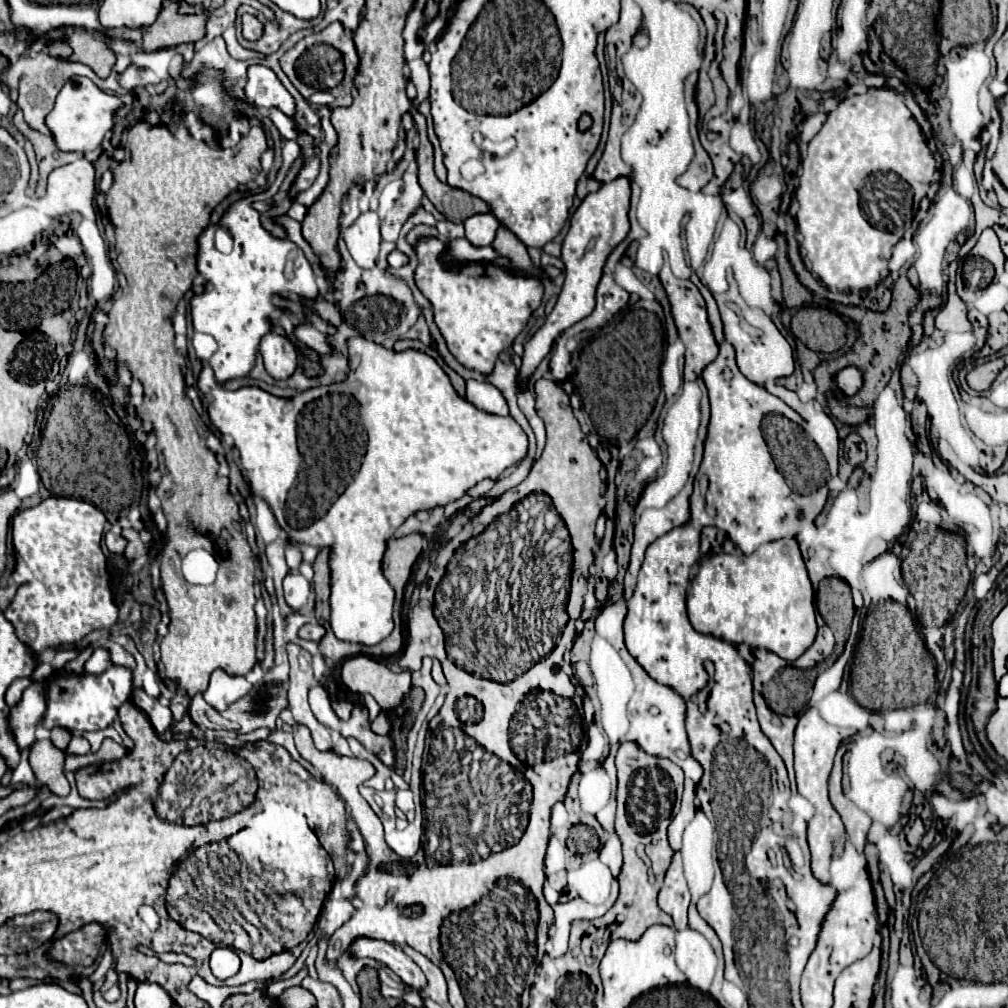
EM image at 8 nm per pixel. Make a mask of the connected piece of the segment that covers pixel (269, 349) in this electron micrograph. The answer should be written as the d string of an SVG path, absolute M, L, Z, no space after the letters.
M269 332L261 338L259 352L265 360L265 368L273 378L287 378L297 366L297 354L289 338Z

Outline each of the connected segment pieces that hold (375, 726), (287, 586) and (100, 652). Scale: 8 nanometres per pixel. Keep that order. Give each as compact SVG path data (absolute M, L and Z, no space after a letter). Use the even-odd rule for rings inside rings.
M381 712L381 716L377 716L373 722L371 722L371 730L377 732L377 734L387 734L391 730L389 726L389 718L387 718L387 712Z
M289 572L285 578L283 578L283 590L285 590L285 600L291 608L299 610L309 594L311 594L311 584L299 574L299 572Z
M95 648L91 658L85 662L85 674L101 674L111 666L109 650L107 648Z

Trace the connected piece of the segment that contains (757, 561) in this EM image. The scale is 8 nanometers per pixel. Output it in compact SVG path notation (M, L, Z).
M783 538L763 544L757 552L745 554L713 554L701 564L691 588L687 592L687 614L693 628L701 634L725 638L731 644L747 644L749 648L763 648L777 654L783 660L797 660L815 640L815 592L795 538Z

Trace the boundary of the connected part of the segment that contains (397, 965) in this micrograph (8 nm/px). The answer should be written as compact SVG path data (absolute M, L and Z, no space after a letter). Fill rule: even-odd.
M357 940L357 944L353 944L353 954L363 958L375 958L379 962L383 962L385 966L389 966L407 986L415 988L415 990L423 990L427 986L425 974L421 972L421 968L397 946L383 942L383 940Z

